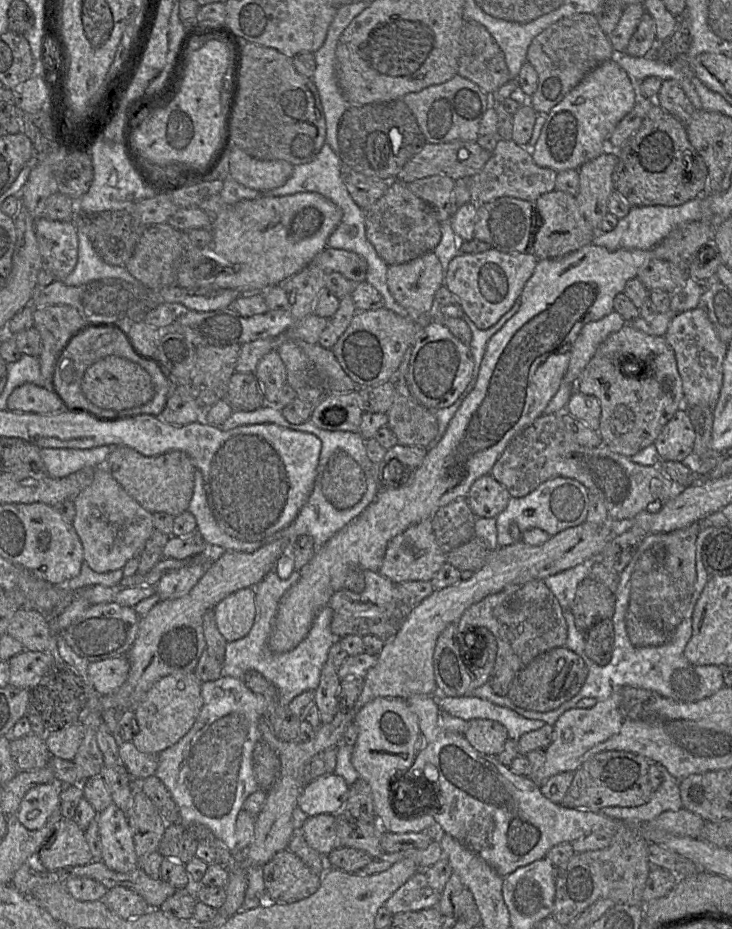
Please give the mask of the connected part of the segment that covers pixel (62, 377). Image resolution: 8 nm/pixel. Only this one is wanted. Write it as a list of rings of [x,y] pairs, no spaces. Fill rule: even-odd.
[[[87,327],[80,332],[59,356],[53,374],[53,390],[57,392],[69,406],[81,406],[94,413],[109,417],[112,416],[118,420],[119,411],[101,409],[92,404],[84,395],[81,389],[81,383],[86,370],[97,361],[107,356],[119,356],[138,364],[141,360],[131,349],[122,332],[115,327]]]

